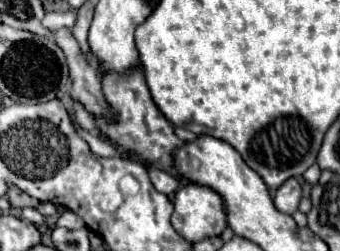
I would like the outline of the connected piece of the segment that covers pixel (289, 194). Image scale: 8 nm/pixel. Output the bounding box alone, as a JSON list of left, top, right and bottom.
[273,179,301,215]

